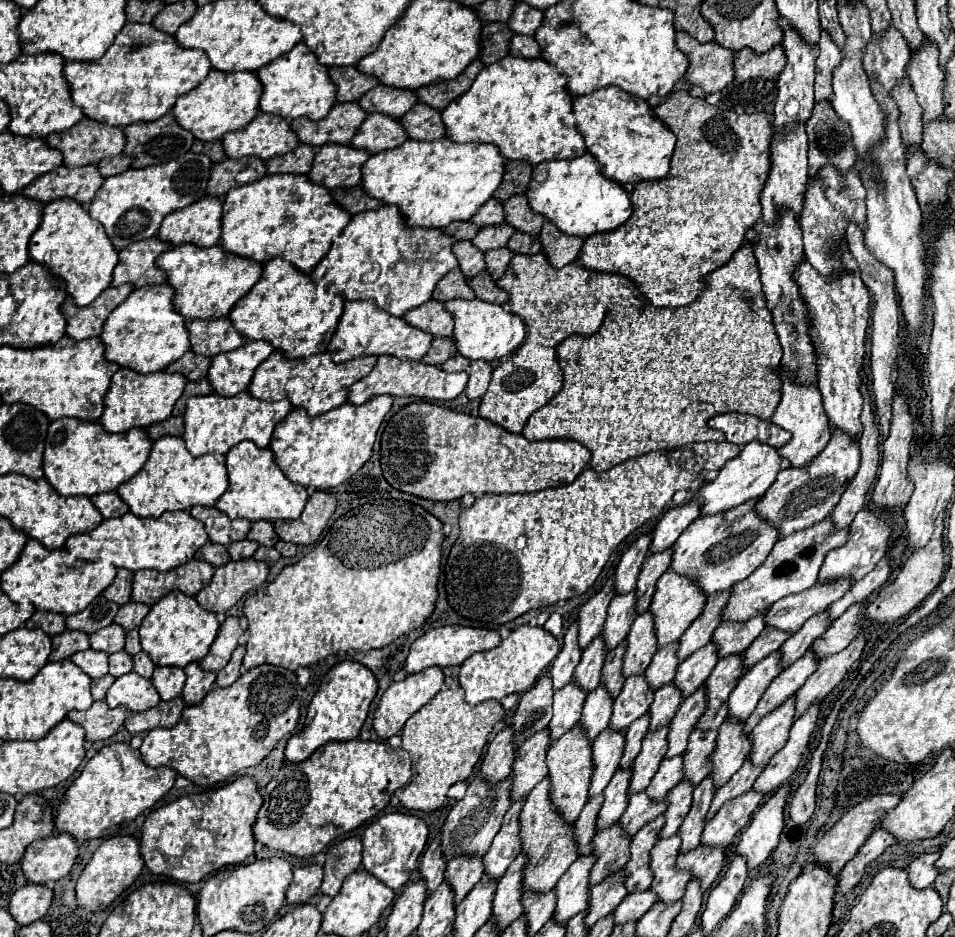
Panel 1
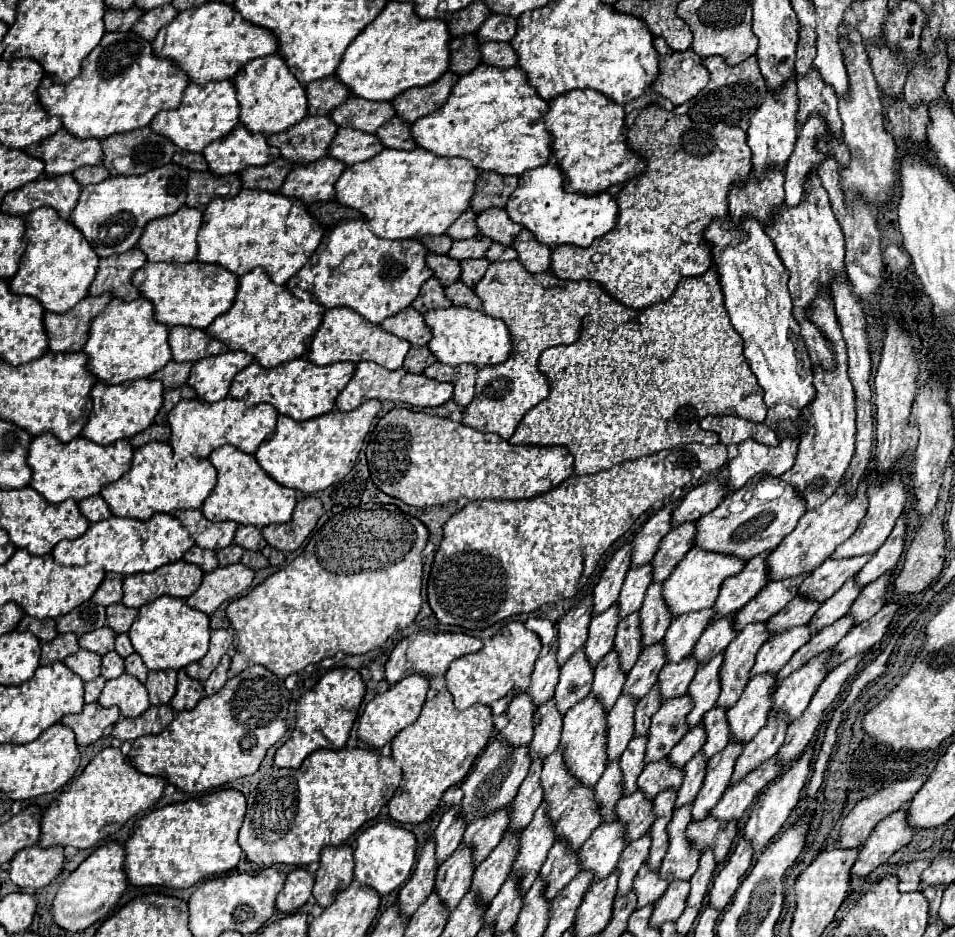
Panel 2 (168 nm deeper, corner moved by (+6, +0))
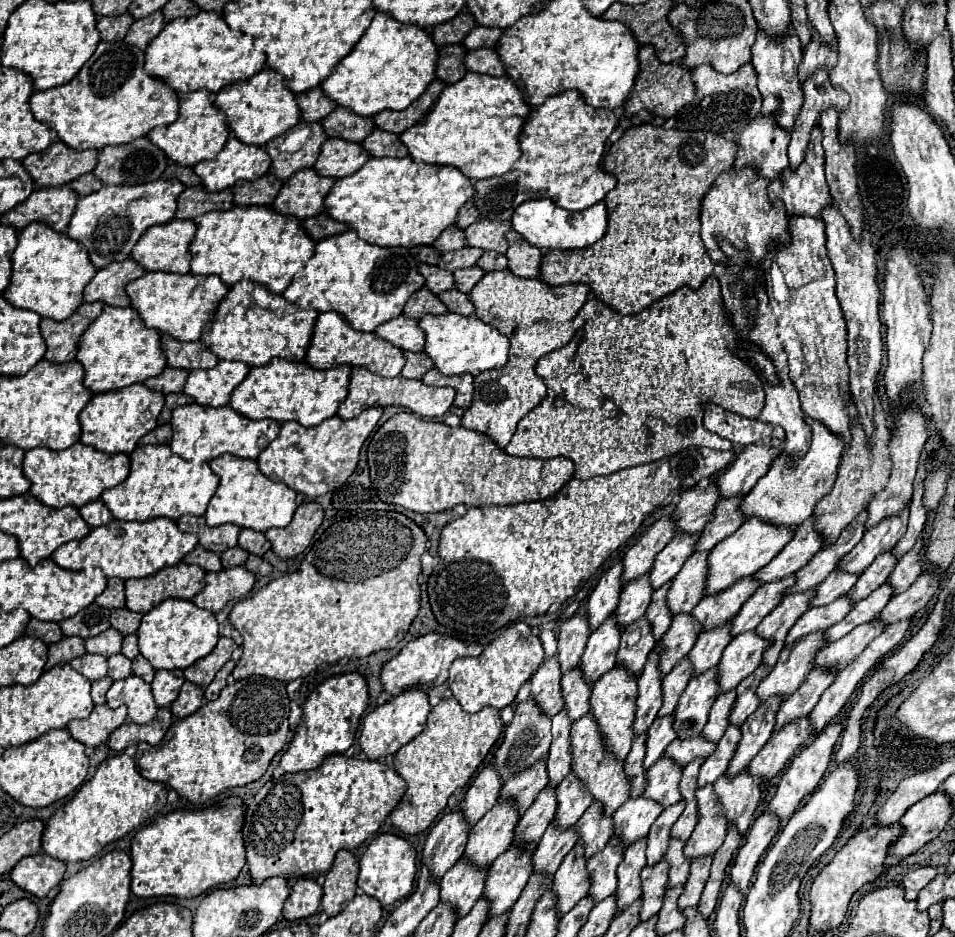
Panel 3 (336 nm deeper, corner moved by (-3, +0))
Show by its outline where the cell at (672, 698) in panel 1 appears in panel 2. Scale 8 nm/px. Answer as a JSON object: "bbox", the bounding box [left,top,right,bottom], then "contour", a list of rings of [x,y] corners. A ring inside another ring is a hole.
{"bbox":[659,654,699,698],"contour":[[[691,654],[691,656],[685,656],[681,662],[667,662],[659,674],[659,688],[661,688],[661,694],[663,698],[673,698],[673,696],[683,696],[695,676],[699,668],[699,662],[697,658]]]}

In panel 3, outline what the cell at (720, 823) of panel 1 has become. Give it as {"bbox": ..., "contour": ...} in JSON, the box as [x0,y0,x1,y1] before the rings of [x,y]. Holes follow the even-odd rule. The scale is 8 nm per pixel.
{"bbox":[748,718,810,784],"contour":[[[800,718],[792,724],[786,724],[782,732],[774,734],[766,746],[756,754],[756,758],[750,762],[748,772],[754,778],[760,778],[762,784],[770,782],[780,770],[784,770],[786,762],[796,754],[796,750],[810,740],[810,722],[808,718]]]}

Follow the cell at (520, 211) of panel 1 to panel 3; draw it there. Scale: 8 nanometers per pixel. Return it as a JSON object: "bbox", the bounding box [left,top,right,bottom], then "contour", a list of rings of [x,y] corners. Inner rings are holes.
{"bbox":[466,220,510,254],"contour":[[[480,220],[466,228],[466,244],[476,246],[482,250],[494,250],[504,254],[506,244],[506,232],[510,232],[510,220],[506,222],[494,222],[494,220]]]}

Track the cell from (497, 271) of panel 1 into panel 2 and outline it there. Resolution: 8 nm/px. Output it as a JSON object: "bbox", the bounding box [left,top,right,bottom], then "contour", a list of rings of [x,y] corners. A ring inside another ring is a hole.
{"bbox":[461,258,489,288],"contour":[[[485,258],[481,260],[465,260],[461,262],[461,282],[467,284],[469,288],[473,288],[485,274],[489,262]]]}

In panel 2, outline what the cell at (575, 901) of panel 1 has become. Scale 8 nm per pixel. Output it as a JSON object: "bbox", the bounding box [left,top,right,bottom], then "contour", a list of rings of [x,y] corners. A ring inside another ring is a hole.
{"bbox":[579,820,627,880],"contour":[[[615,820],[601,824],[597,830],[593,830],[593,836],[589,836],[589,840],[579,850],[579,856],[583,858],[583,870],[593,868],[593,872],[597,872],[597,880],[601,880],[601,876],[607,876],[609,872],[613,872],[613,868],[617,868],[619,856],[625,846],[627,842],[623,822]]]}

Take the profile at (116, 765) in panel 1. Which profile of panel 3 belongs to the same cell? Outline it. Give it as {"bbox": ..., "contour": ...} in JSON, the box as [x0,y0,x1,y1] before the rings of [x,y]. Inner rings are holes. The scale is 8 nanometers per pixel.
{"bbox":[42,756,168,862],"contour":[[[110,756],[98,766],[96,774],[82,784],[80,790],[46,822],[42,848],[48,856],[64,862],[90,860],[92,856],[100,854],[106,844],[120,840],[158,814],[160,808],[166,806],[166,796],[168,788],[162,782],[142,778],[130,756]]]}

